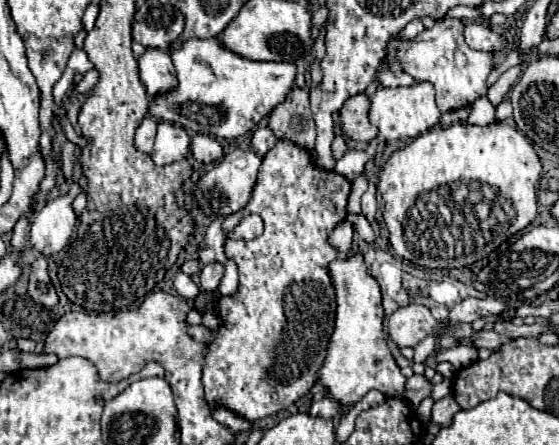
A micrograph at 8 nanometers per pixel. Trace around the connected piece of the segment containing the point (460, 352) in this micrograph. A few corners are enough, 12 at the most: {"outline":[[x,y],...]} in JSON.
{"outline":[[469,345],[439,349],[437,363],[449,361],[455,369],[471,365],[477,349]]}

